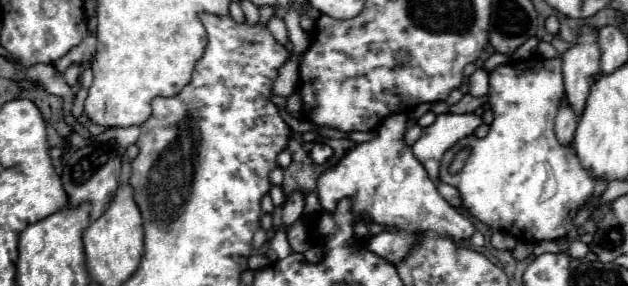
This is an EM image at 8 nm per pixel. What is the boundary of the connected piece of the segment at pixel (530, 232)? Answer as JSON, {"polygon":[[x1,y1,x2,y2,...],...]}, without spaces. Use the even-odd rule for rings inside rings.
{"polygon":[[528,59,496,67,490,73,490,107,494,111,494,121,488,135,484,139,478,139,476,135,460,139,444,153,440,163,440,179,460,191,462,205,468,209,468,213,498,231,510,233,518,241,540,243,566,237,574,229,578,211,594,193,596,179,592,177,592,173,580,165,574,147,562,145,554,135,554,117,558,113,562,97,564,81,560,59],[464,147,470,147,472,153,462,171,458,175,452,175,448,171,448,165]]}

